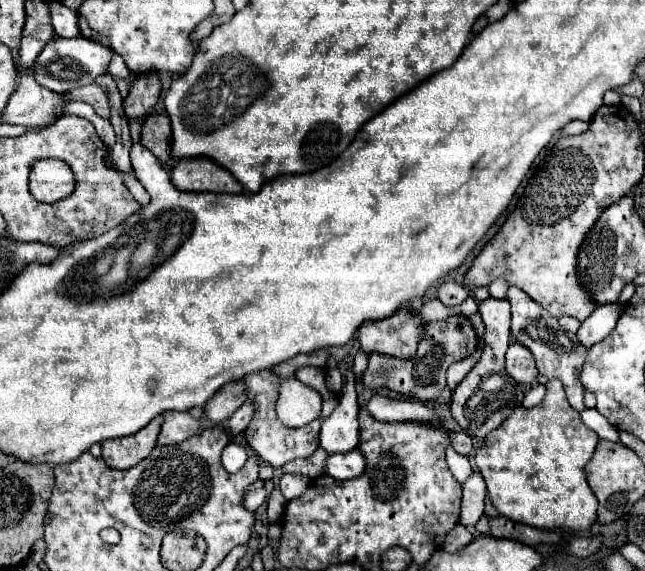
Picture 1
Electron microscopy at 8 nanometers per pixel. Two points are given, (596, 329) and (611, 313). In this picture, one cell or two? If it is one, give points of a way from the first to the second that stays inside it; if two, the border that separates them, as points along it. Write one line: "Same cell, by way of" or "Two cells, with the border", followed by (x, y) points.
Same cell, by way of (603, 321)

